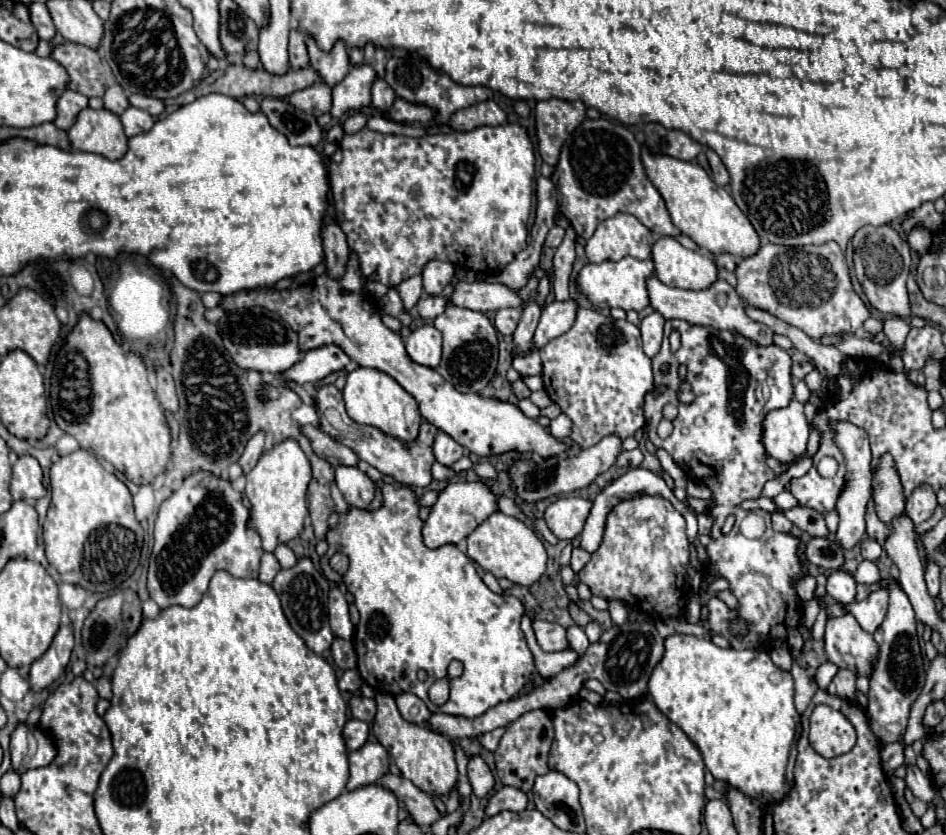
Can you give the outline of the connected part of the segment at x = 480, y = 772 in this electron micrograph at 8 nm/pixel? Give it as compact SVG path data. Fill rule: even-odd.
M475 755L469 759L469 765L467 765L467 771L469 771L469 781L473 785L473 793L477 797L487 797L489 791L493 789L495 785L495 779L493 779L493 773L491 769L487 767L487 763Z

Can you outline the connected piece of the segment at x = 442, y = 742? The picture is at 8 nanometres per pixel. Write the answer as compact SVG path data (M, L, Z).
M377 695L375 701L377 701L377 715L373 723L373 733L379 739L379 743L389 751L401 775L411 779L421 791L429 795L447 795L455 787L459 775L451 741L429 727L405 721L391 695Z

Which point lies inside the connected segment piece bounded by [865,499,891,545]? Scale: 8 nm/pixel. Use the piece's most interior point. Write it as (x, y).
(878, 529)

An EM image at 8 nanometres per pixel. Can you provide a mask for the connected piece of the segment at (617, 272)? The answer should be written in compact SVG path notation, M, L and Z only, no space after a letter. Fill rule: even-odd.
M623 257L619 261L605 261L605 263L587 263L579 275L577 275L577 289L599 309L613 309L613 307L621 307L625 311L635 309L641 311L649 305L647 301L647 287L645 287L645 279L653 275L653 261L645 259L633 259L633 257Z

